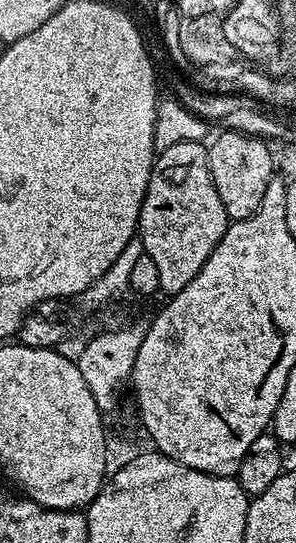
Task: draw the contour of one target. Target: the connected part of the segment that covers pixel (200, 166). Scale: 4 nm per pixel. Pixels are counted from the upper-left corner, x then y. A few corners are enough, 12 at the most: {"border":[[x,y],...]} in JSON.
{"border":[[207,146],[158,151],[137,236],[181,292],[229,219]]}

